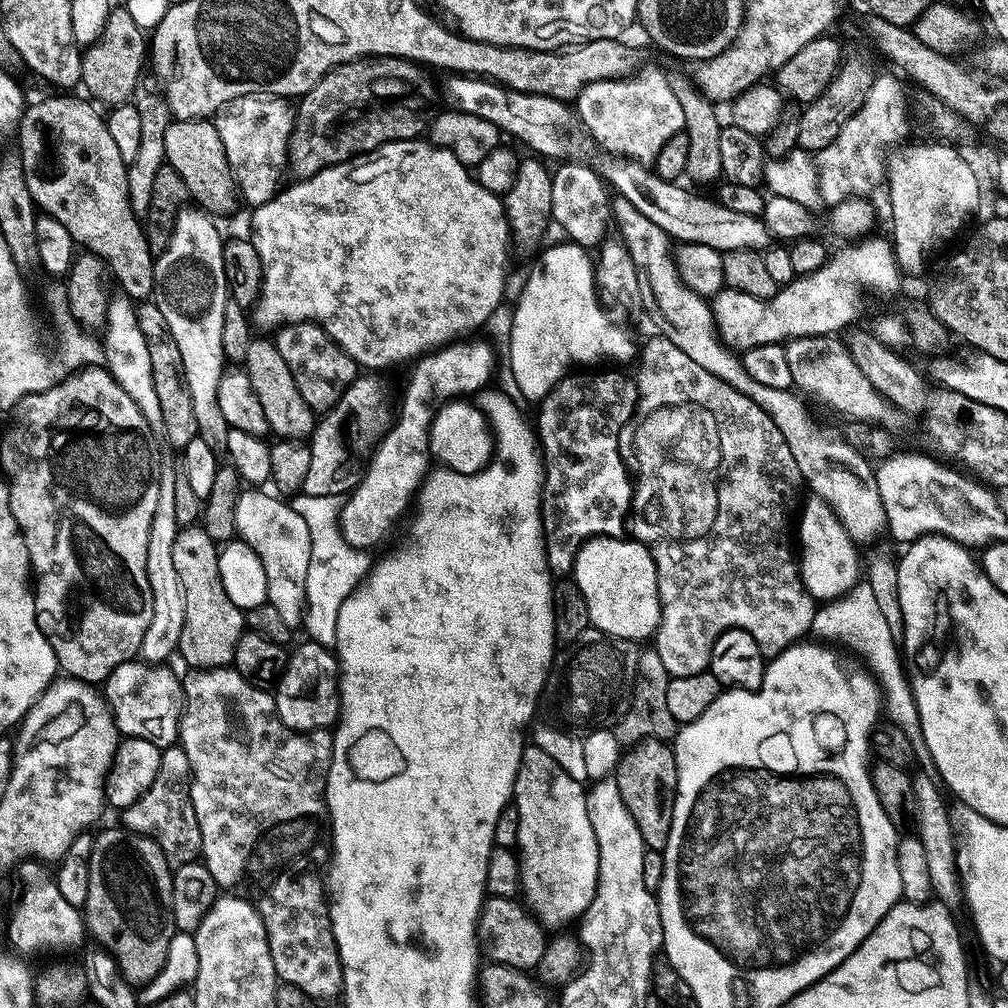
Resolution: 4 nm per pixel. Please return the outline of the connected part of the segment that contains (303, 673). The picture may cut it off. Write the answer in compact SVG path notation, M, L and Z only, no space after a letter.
M307 643L291 649L286 670L274 685L276 715L293 732L331 729L340 718L340 665L325 645Z

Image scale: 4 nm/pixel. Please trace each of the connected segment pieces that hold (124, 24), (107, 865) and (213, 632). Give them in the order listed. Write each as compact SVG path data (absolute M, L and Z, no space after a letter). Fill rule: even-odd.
M124 6L113 7L109 11L106 26L99 39L91 47L83 49L80 84L89 92L87 95L101 105L115 106L129 103L145 71L144 56L146 60L145 29L135 24Z
M123 826L95 833L90 854L90 890L86 890L83 920L87 935L93 936L100 943L97 945L112 955L127 984L149 984L166 962L170 938L178 931L172 913L172 873L173 869L168 867L162 850L148 836L129 832Z
M202 526L181 527L174 538L174 570L178 570L178 582L182 582L182 594L186 598L186 622L182 626L178 656L192 670L229 667L238 638L246 630L245 613L230 602L222 587L222 574L218 574L219 557L217 541L212 540Z

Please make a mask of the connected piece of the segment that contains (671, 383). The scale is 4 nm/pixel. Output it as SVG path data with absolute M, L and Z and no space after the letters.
M653 334L639 349L638 361L640 369L634 372L636 381L636 409L626 426L620 432L620 456L624 466L634 477L632 507L630 509L630 532L635 539L647 546L654 558L654 566L658 574L658 594L660 595L660 624L656 628L654 647L662 658L662 663L670 676L685 676L705 671L712 663L714 642L731 628L744 628L758 642L758 646L771 658L780 655L792 644L803 641L809 635L812 619L818 607L817 601L806 590L800 577L800 566L797 553L794 551L794 532L788 529L788 503L802 492L802 481L798 462L794 462L794 454L790 454L790 446L786 446L786 438L782 438L782 430L746 394L742 394L726 382L710 372L702 370L698 362L682 354L670 338L661 334Z

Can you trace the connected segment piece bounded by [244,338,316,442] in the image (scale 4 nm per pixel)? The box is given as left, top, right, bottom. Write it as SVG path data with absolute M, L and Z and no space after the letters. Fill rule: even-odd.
M253 339L247 350L247 358L244 363L244 370L248 373L250 384L258 395L258 402L265 411L269 431L279 439L303 441L311 437L315 432L316 416L312 408L306 406L305 399L299 393L294 383L294 376L290 368L278 353L275 343L271 340Z

